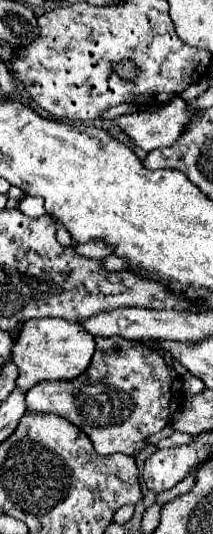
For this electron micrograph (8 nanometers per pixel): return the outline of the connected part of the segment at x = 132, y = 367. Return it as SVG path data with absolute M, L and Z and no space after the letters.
M96 337L96 353L92 359L92 365L82 373L80 377L72 381L48 381L38 383L26 393L26 405L28 411L34 413L54 413L60 417L66 417L76 427L80 427L90 441L94 443L96 453L110 455L110 453L126 453L136 455L140 449L146 447L144 439L152 433L158 433L164 429L176 409L180 407L180 401L184 401L182 393L182 377L166 365L162 355L150 351L140 341L128 341L124 337Z

